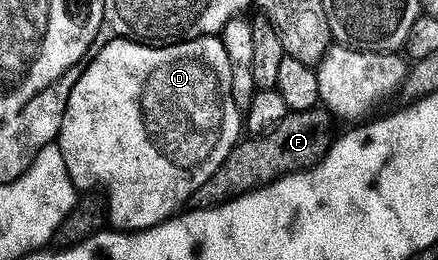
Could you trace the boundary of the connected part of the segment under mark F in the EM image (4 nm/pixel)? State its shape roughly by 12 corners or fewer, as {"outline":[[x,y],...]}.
{"outline":[[321,108],[234,145],[192,209],[312,170],[333,147]]}

